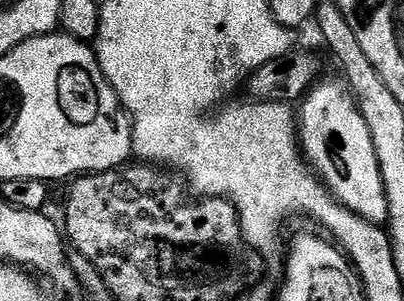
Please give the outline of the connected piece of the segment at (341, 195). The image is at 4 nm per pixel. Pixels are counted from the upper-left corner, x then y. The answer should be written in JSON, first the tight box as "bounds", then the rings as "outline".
{"bounds":[297,79,388,226],"outline":[[[323,79],[306,93],[297,113],[298,138],[300,152],[309,171],[320,181],[329,195],[342,207],[353,212],[362,220],[377,226],[385,225],[388,214],[388,198],[384,194],[384,178],[380,178],[380,162],[376,162],[376,150],[372,147],[372,134],[368,134],[368,125],[358,109],[358,101],[350,94],[345,83]]]}

